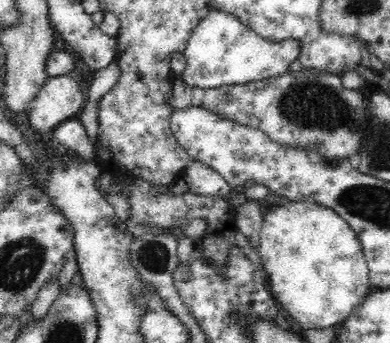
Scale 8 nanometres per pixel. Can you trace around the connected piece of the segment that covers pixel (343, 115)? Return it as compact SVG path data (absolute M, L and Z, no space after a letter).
M303 68L300 72L291 70L285 75L265 81L212 89L192 87L175 78L172 82L172 96L168 101L174 109L201 105L218 113L221 119L261 129L271 140L282 145L292 145L311 152L318 150L323 156L349 159L355 158L362 144L369 94L361 94L358 89L344 88L339 75Z

